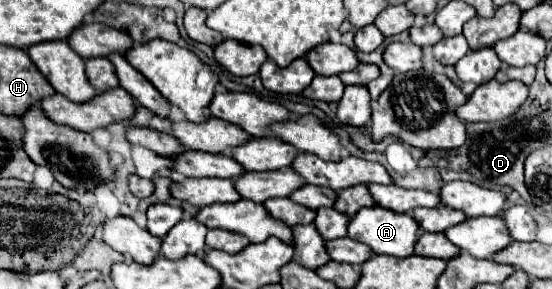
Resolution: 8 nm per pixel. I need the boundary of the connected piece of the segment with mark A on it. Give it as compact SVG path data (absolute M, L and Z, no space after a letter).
M370 206L360 208L354 218L348 222L348 236L352 240L364 242L370 246L376 254L388 254L388 256L410 256L414 252L414 242L418 240L418 224L410 214L398 214L390 212L382 206Z

